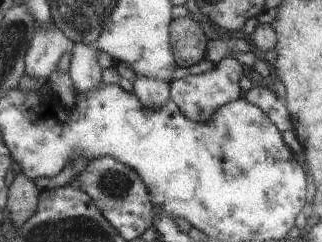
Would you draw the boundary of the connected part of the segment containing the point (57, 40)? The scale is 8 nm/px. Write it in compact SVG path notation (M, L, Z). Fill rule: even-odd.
M55 22L51 27L39 26L27 56L28 75L48 81L67 52L74 55L76 43Z

